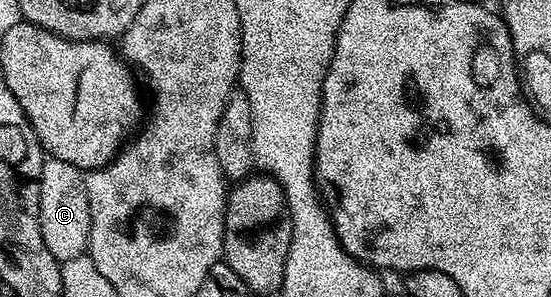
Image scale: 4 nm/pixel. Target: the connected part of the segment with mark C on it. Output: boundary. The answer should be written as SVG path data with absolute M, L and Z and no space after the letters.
M55 157L42 162L40 231L48 251L60 263L81 257L90 248L90 204L83 170Z

